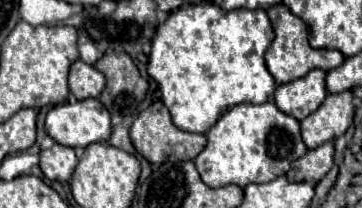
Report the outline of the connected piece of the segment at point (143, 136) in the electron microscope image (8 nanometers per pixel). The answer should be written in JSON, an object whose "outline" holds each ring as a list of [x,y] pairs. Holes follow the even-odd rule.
{"outline":[[[153,102],[147,110],[143,110],[137,116],[137,120],[133,122],[129,134],[131,134],[133,146],[137,148],[137,152],[141,152],[151,164],[153,162],[165,162],[165,160],[173,160],[173,162],[195,160],[195,156],[207,144],[205,134],[191,134],[191,132],[185,132],[185,130],[179,130],[173,124],[171,114],[169,114],[169,110],[167,110],[167,106],[163,102]],[[161,156],[163,156],[163,160],[161,160]]]}

